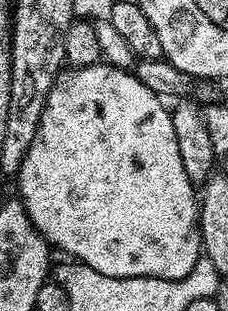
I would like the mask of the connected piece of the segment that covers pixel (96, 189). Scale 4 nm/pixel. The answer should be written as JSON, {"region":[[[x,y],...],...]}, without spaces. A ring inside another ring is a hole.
{"region":[[[106,64],[64,69],[55,79],[49,92],[47,103],[41,112],[41,124],[37,128],[37,136],[33,136],[33,144],[29,144],[29,152],[17,171],[18,197],[25,204],[29,220],[33,220],[39,233],[56,251],[64,250],[67,253],[64,255],[70,256],[76,262],[84,262],[89,268],[101,272],[101,276],[181,280],[191,273],[193,266],[203,254],[197,186],[189,180],[189,176],[185,176],[185,164],[181,164],[181,152],[177,148],[177,132],[173,132],[171,111],[166,105],[163,107],[163,104],[164,99],[150,91],[130,69],[123,70],[120,66]]]}

